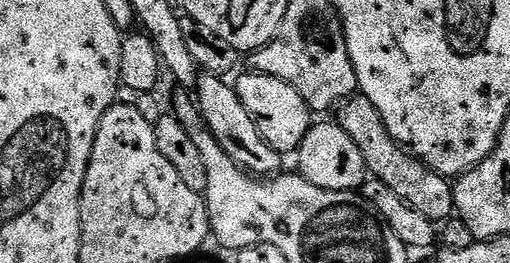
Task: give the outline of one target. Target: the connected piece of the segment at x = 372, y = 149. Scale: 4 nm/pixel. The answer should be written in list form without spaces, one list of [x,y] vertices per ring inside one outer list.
[[[356,94],[350,100],[339,105],[337,122],[353,138],[357,150],[361,150],[361,158],[365,158],[368,173],[374,179],[385,182],[397,198],[401,198],[413,210],[421,210],[425,218],[436,222],[446,222],[452,219],[455,212],[455,189],[448,177],[440,172],[434,172],[429,165],[420,162],[411,155],[403,145],[398,144],[389,134],[381,114],[377,114],[377,106],[369,102],[362,94]]]

